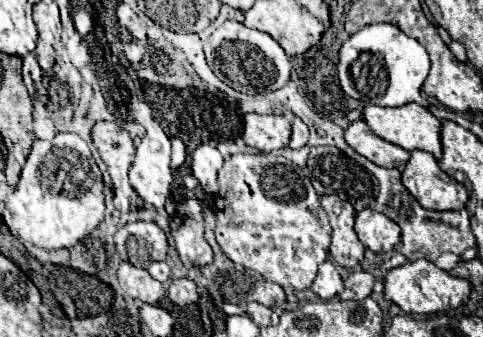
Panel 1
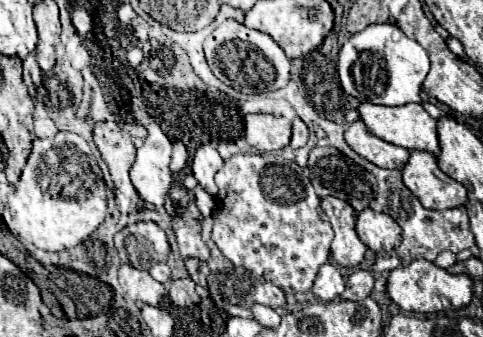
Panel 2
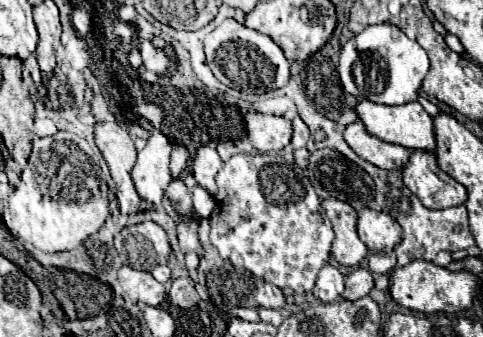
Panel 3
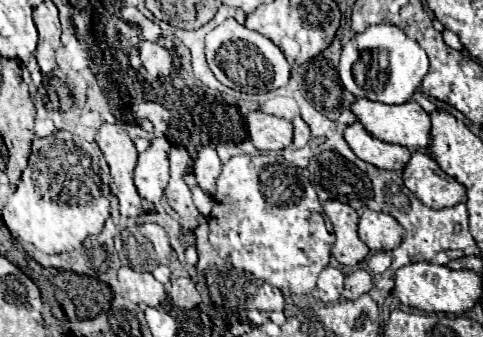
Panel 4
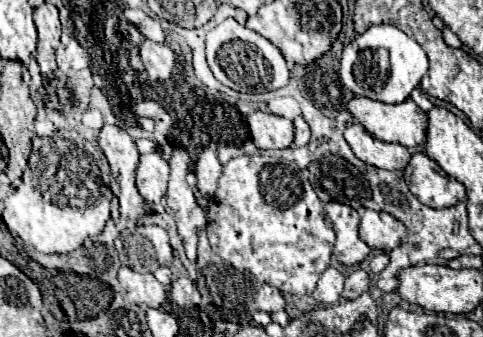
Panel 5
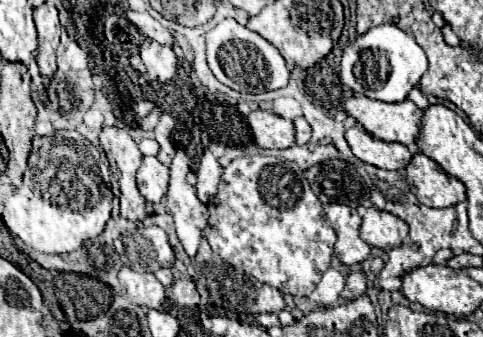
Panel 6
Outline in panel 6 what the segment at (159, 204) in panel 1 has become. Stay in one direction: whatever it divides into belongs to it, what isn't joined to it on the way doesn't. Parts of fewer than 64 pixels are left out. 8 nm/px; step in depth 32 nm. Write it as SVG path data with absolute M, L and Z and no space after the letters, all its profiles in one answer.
M144 156L144 162L138 170L138 190L140 194L152 202L158 204L168 190L170 170L154 156Z

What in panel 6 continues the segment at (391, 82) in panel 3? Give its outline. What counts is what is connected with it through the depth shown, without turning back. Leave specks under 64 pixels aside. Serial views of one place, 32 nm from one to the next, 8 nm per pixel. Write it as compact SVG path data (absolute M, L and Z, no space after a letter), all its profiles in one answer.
M376 26L366 34L358 36L350 46L346 46L340 62L340 78L354 94L368 96L380 102L402 102L408 92L420 82L422 74L428 70L428 60L424 50L398 26Z

